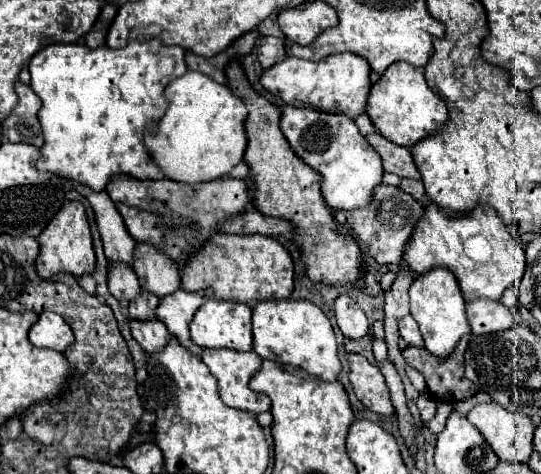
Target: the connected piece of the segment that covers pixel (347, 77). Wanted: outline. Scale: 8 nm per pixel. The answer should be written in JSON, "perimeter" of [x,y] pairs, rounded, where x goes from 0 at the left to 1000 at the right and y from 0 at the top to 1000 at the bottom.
{"perimeter":[[[654,112],[606,116],[591,129],[562,129],[551,120],[529,120],[525,129],[492,146],[481,162],[488,188],[518,205],[532,222],[547,226],[580,226],[606,238],[636,238],[647,251],[658,251],[677,230],[684,196],[684,141],[680,129]]]}

